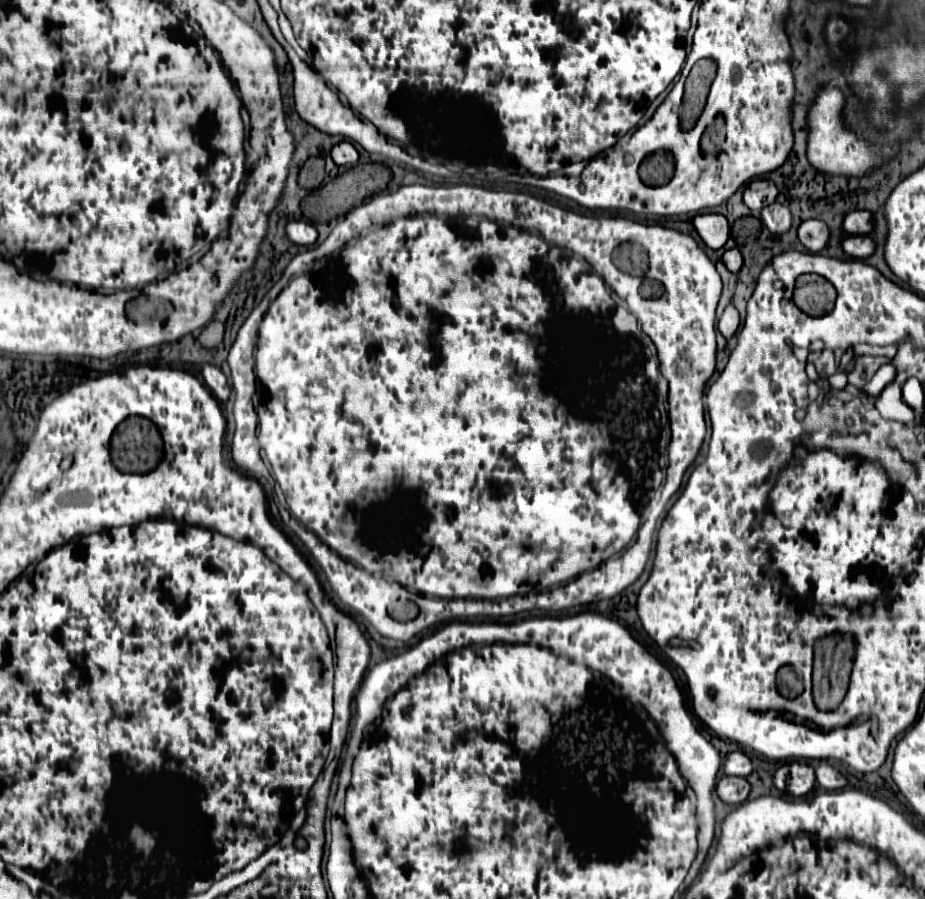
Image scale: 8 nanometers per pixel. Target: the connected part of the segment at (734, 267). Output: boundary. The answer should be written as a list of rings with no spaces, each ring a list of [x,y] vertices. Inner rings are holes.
[[[733,248],[733,250],[727,250],[725,254],[723,254],[723,264],[727,266],[727,270],[729,272],[739,272],[739,268],[741,268],[741,252],[737,250],[737,248]]]

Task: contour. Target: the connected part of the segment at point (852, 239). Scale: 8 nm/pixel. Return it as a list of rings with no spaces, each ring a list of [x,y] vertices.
[[[847,236],[841,248],[853,258],[869,258],[875,252],[875,240],[871,236]]]

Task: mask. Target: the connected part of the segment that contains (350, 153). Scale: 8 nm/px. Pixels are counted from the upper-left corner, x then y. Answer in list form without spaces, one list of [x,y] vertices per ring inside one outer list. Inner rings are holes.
[[[343,140],[343,142],[339,142],[339,144],[335,144],[335,146],[331,148],[331,158],[333,158],[333,162],[339,164],[339,166],[341,166],[341,164],[355,164],[357,158],[359,158],[359,154],[357,154],[357,150],[351,142]]]

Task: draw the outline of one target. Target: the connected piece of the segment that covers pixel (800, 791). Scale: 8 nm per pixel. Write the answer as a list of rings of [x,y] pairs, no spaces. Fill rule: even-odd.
[[[794,761],[781,766],[773,778],[775,786],[793,796],[805,796],[815,784],[815,770],[805,762]]]

